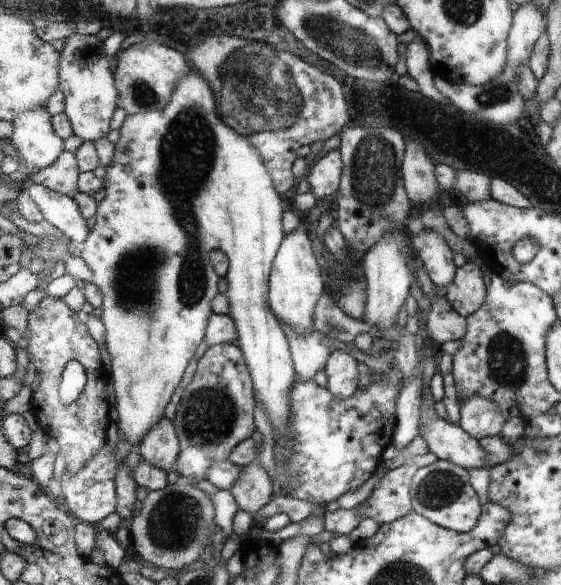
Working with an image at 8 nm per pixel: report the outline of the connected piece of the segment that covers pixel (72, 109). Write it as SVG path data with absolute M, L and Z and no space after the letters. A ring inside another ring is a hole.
M76 31L67 37L60 53L60 89L64 95L64 112L77 137L97 141L109 133L109 123L117 107L117 89L109 71L111 59L103 55L103 41L97 35Z

